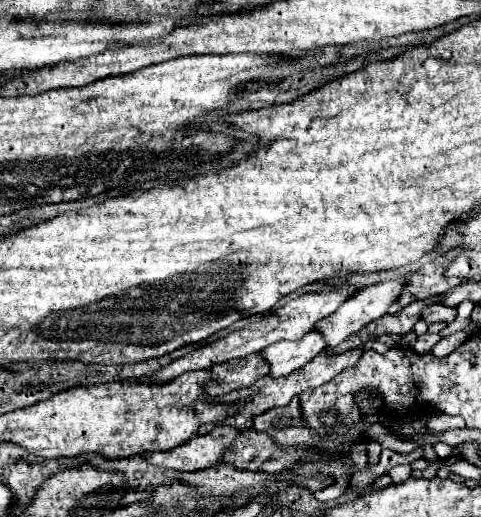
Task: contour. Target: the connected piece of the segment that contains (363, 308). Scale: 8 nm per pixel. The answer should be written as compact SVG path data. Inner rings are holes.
M395 278L395 280L387 280L387 282L379 282L379 284L373 284L373 286L367 286L363 290L357 290L349 300L345 300L345 304L341 304L337 308L337 312L333 312L331 316L327 316L325 320L317 322L317 328L313 328L315 332L323 332L325 336L325 342L329 346L337 346L339 342L343 342L345 338L349 338L351 334L359 332L363 326L367 326L369 322L381 318L387 314L387 308L399 298L401 294L401 288L405 284L405 278Z

